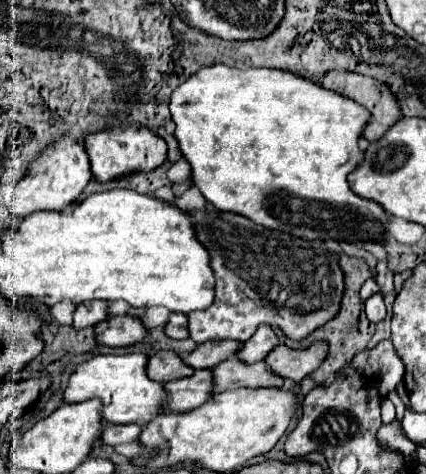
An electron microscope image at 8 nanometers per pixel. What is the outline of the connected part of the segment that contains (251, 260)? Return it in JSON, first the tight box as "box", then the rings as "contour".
{"box":[189,209,343,343],"contour":[[[195,209],[189,211],[197,241],[207,249],[211,257],[211,269],[215,273],[215,301],[211,307],[199,313],[189,313],[189,337],[195,343],[209,339],[233,339],[247,341],[257,325],[273,325],[275,331],[287,335],[291,341],[301,341],[315,329],[323,327],[335,313],[339,313],[343,297],[343,271],[339,269],[337,255],[331,253],[323,241],[297,239],[285,231],[265,229],[239,213],[225,213],[219,209]]]}

